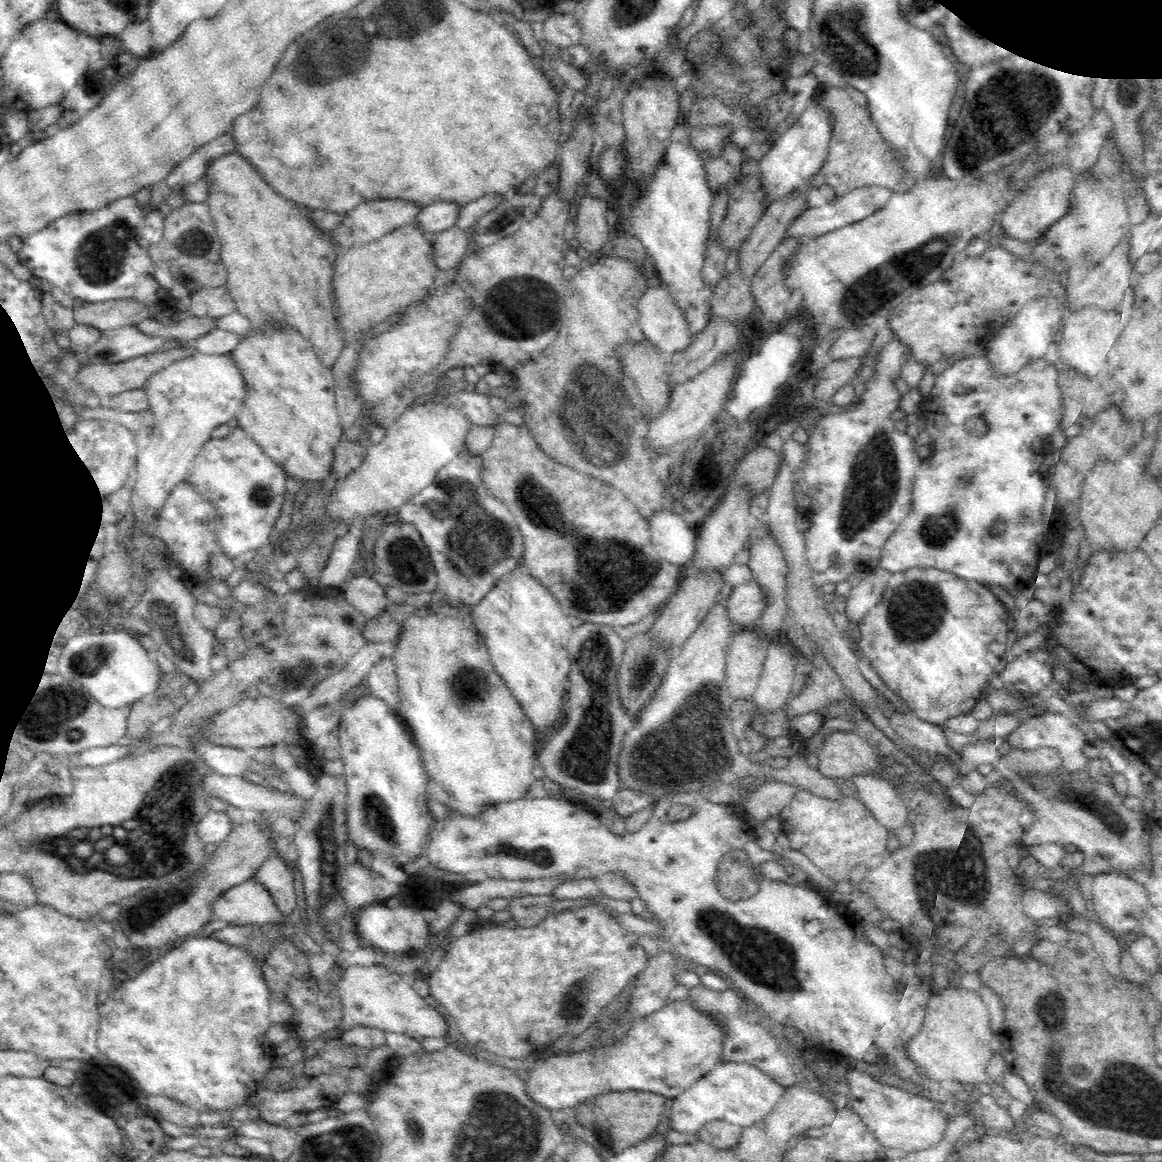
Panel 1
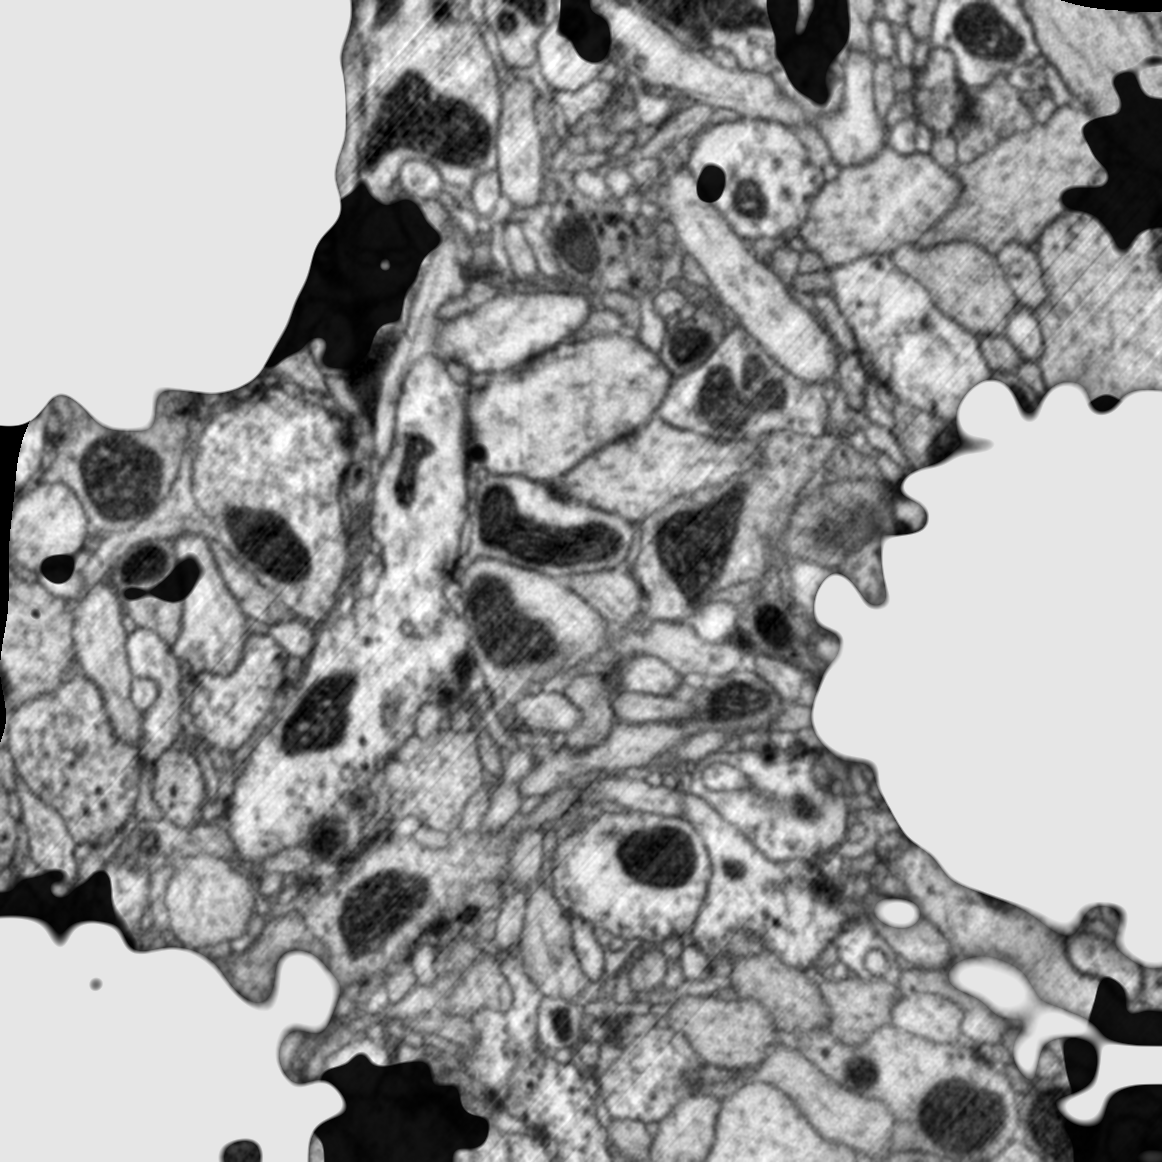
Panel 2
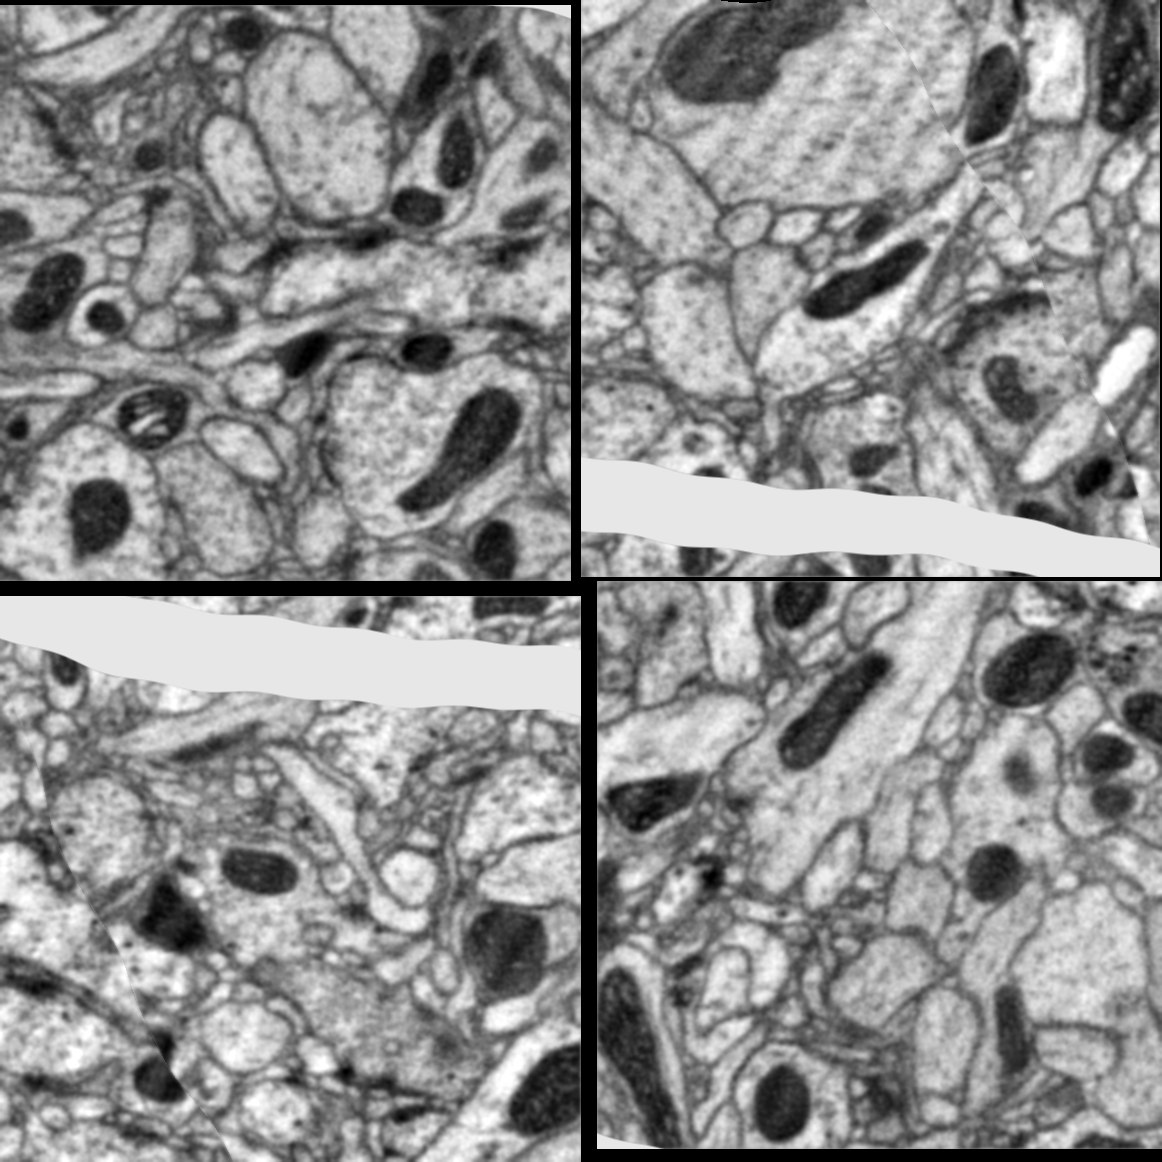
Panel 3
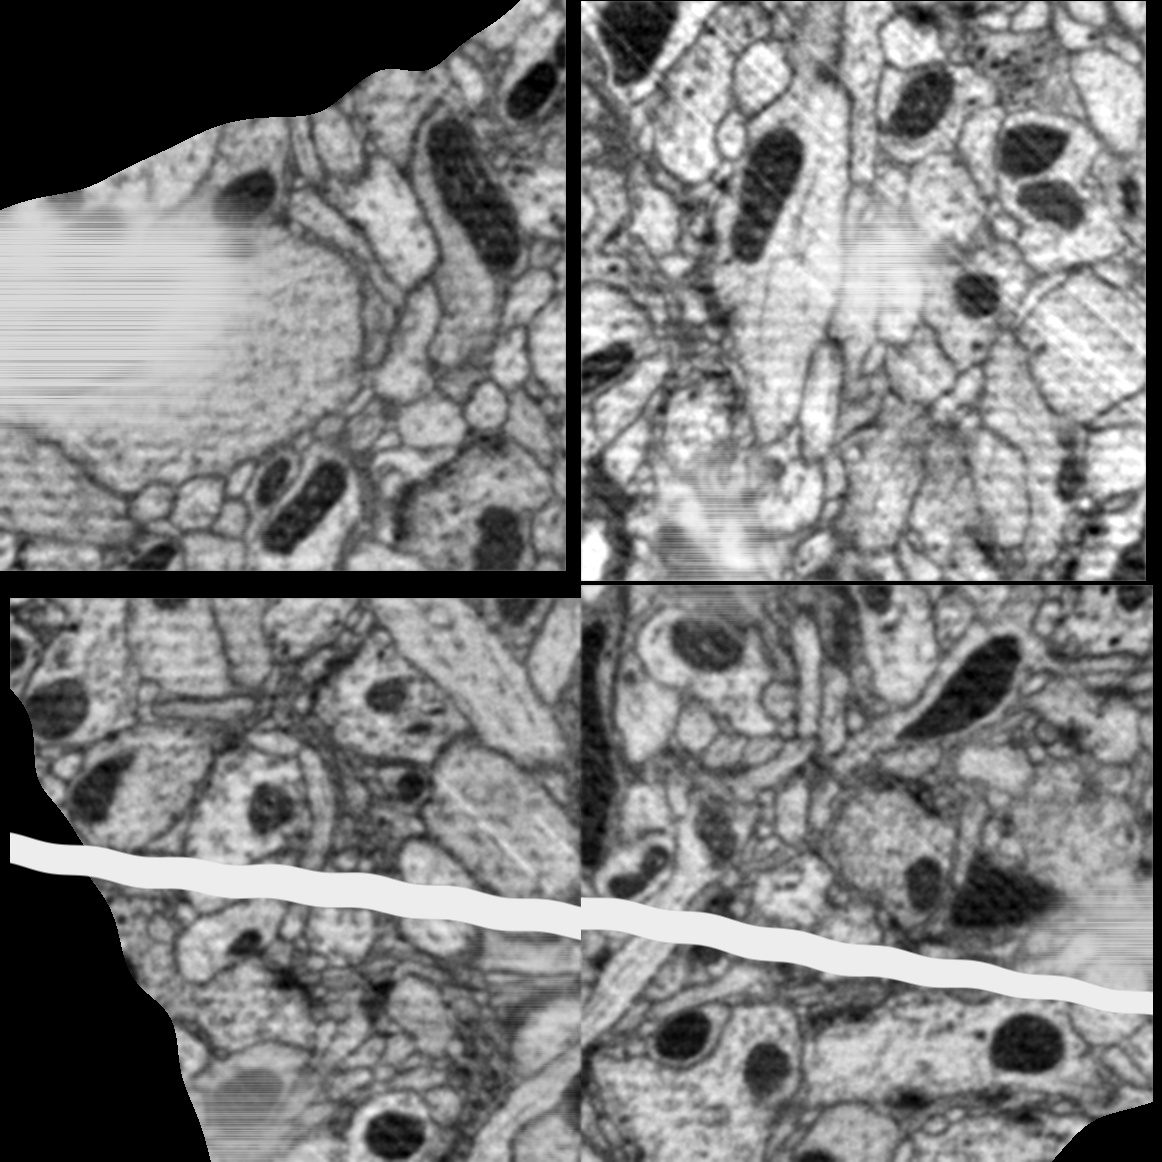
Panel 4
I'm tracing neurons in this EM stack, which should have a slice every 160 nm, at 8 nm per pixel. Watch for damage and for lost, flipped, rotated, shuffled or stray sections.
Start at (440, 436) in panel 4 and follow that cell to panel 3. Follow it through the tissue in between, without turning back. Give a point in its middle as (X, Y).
(1010, 237)

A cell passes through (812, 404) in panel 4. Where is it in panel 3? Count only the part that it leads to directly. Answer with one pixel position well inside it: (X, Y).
(830, 876)

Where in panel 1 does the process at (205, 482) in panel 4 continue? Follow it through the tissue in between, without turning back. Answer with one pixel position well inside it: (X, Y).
(434, 218)

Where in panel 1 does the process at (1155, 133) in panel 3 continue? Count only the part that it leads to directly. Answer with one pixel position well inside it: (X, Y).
(862, 203)

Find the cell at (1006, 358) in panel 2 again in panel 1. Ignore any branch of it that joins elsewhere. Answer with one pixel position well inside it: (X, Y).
(450, 245)

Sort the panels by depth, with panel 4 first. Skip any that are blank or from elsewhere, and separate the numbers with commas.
4, 3, 2, 1

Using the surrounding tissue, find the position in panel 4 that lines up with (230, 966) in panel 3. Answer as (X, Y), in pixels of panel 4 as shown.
(1070, 908)

